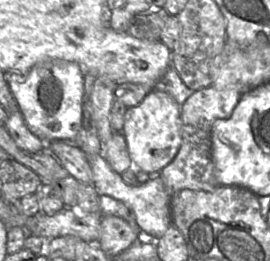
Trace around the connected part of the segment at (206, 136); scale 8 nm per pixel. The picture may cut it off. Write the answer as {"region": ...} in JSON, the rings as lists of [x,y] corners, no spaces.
{"region":[[[209,86],[193,92],[180,106],[181,145],[173,160],[159,173],[170,197],[182,189],[212,191],[220,186],[214,175],[211,127],[214,121],[232,115],[241,95],[234,89],[218,90]]]}

